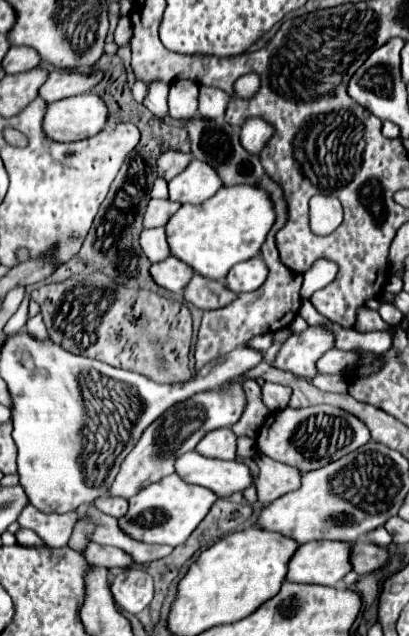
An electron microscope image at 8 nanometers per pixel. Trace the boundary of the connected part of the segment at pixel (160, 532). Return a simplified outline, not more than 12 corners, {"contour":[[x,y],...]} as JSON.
{"contour":[[174,473],[130,499],[122,531],[178,547],[218,497]]}

